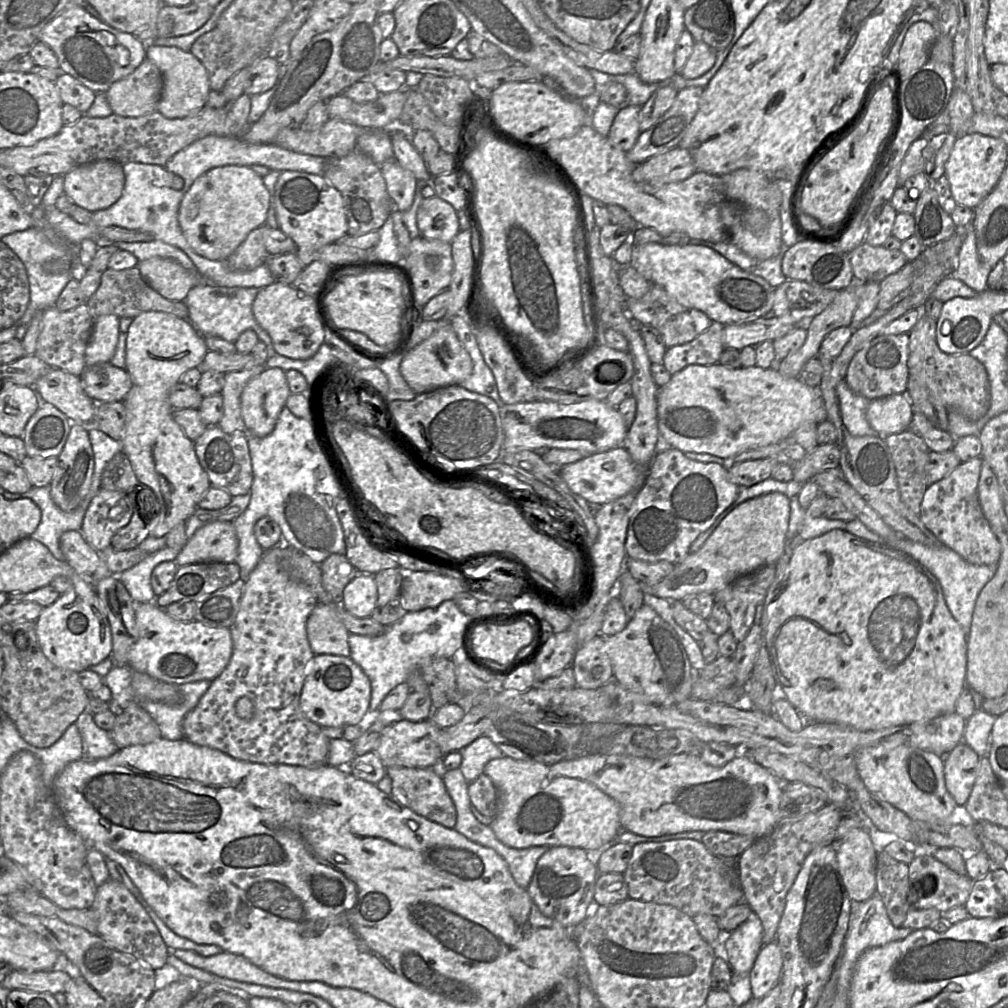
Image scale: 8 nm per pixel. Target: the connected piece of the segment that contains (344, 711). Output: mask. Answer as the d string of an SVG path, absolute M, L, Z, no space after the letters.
M328 654L314 656L300 695L300 708L310 721L320 727L356 725L364 719L370 700L370 680L350 657Z

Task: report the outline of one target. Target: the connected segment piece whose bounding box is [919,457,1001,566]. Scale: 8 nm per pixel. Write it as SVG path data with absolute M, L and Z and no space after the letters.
M976 457L959 464L945 478L926 490L919 518L938 541L974 565L998 566L1001 544L984 516L978 499L978 482L982 458Z

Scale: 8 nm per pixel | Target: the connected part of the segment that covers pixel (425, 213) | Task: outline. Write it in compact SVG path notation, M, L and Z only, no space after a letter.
M436 196L421 202L416 221L420 235L429 240L451 243L460 231L457 211Z

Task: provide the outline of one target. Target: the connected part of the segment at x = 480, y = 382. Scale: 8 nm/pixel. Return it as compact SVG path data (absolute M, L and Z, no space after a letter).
M474 343L472 353L467 350L473 361L473 372L471 376L463 381L460 385L468 391L482 395L491 395L496 399L500 406L505 404L500 398L495 377L486 364L484 357L479 349L478 343Z

